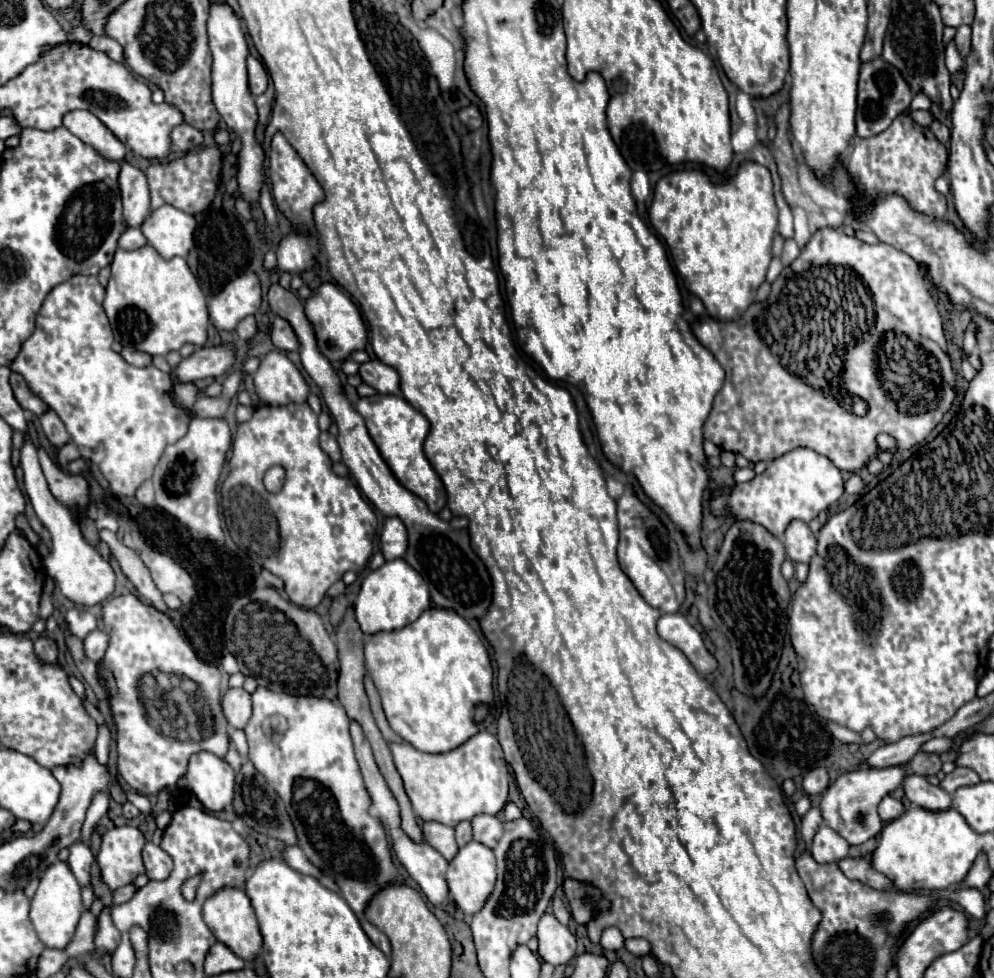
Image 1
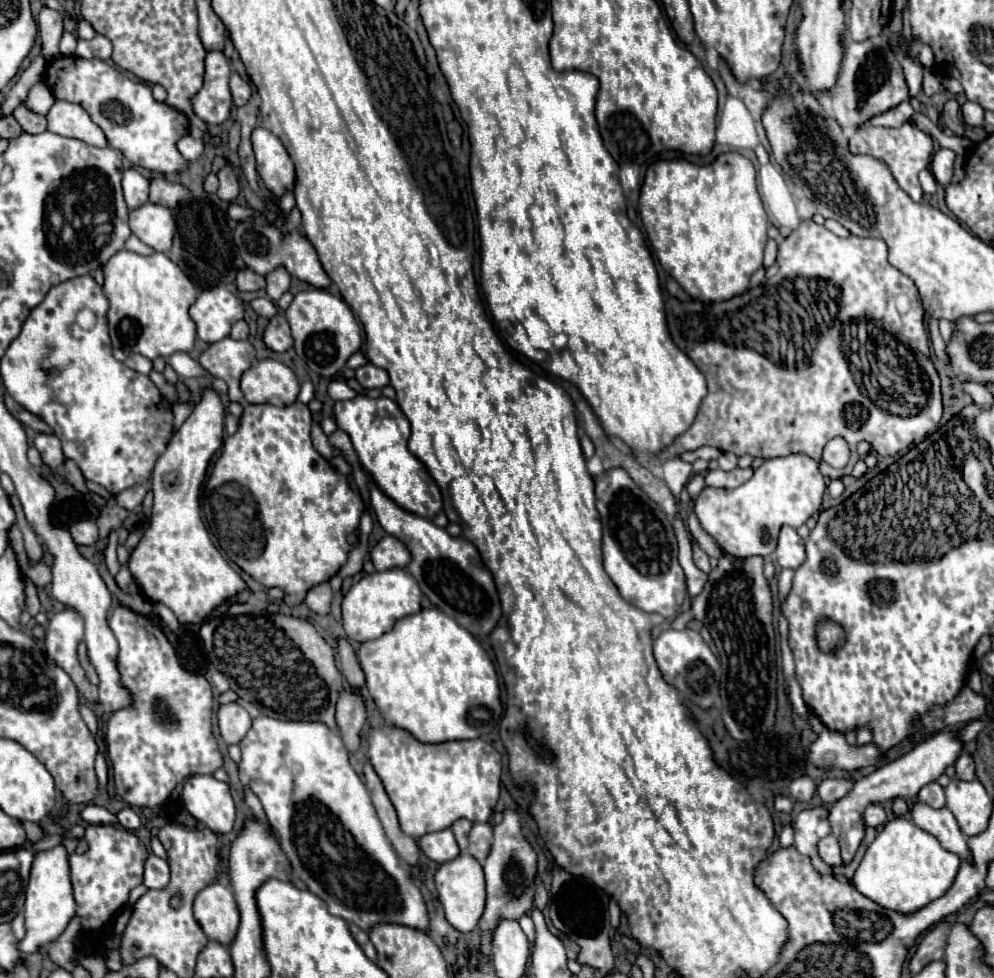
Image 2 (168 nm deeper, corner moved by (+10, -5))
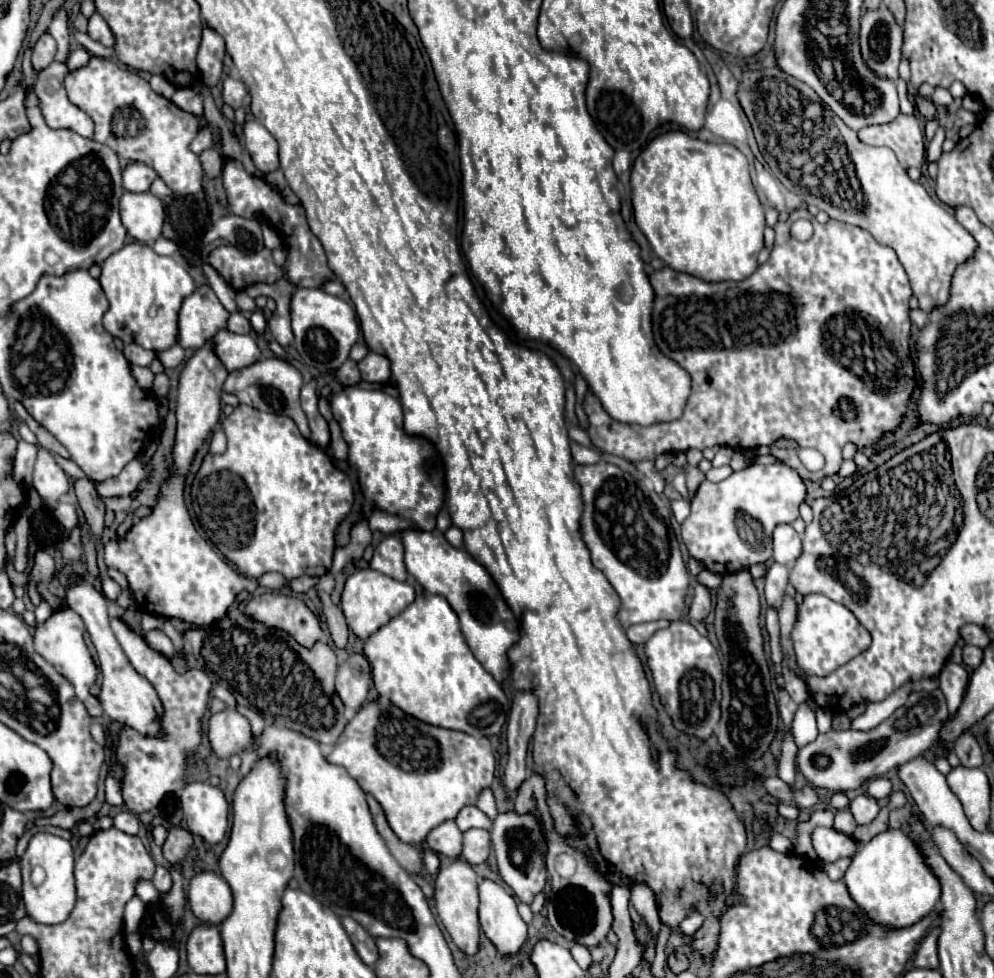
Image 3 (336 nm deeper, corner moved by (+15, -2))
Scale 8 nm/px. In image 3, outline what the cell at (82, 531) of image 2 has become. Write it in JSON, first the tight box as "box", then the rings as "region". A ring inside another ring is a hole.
{"box":[55,504,79,530],"region":[[[57,504],[57,506],[55,506],[55,518],[57,518],[67,530],[73,530],[73,528],[79,526],[77,510],[75,510],[75,506],[71,506],[71,504]]]}

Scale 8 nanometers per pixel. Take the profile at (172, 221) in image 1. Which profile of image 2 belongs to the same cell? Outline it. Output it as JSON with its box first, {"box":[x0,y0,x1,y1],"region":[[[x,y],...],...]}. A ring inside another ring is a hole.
{"box":[130,203,174,253],"region":[[[144,203],[130,211],[130,229],[146,245],[168,253],[174,237],[174,217],[168,207]]]}

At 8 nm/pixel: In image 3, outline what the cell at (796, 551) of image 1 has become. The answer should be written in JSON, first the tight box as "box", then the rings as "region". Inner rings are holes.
{"box":[773,524,801,566],"region":[[[779,524],[773,532],[773,558],[779,564],[791,566],[801,556],[801,538],[789,524]]]}

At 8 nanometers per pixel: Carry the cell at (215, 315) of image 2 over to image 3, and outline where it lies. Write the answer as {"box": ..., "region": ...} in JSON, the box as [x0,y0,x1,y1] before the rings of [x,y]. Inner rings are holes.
{"box":[179,286,229,350],"region":[[[199,286],[183,300],[179,314],[179,344],[183,348],[199,350],[209,342],[217,330],[225,328],[229,312],[219,302],[209,286]]]}

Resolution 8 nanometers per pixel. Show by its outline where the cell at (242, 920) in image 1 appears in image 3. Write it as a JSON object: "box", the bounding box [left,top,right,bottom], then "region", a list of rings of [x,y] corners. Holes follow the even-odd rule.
{"box":[189,872,233,926],"region":[[[199,872],[189,882],[189,906],[191,912],[203,922],[219,926],[233,910],[233,898],[229,884],[213,874],[213,872]]]}

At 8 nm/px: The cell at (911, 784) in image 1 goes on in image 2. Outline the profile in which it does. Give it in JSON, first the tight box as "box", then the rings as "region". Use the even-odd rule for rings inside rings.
{"box":[912,803,974,865],"region":[[[916,803],[912,809],[912,817],[914,817],[914,823],[920,829],[924,829],[926,833],[934,835],[946,851],[956,853],[962,861],[966,861],[970,865],[974,863],[972,851],[968,849],[968,843],[966,843],[966,837],[960,831],[954,815],[948,809],[936,811],[936,809],[930,809],[928,805]]]}

